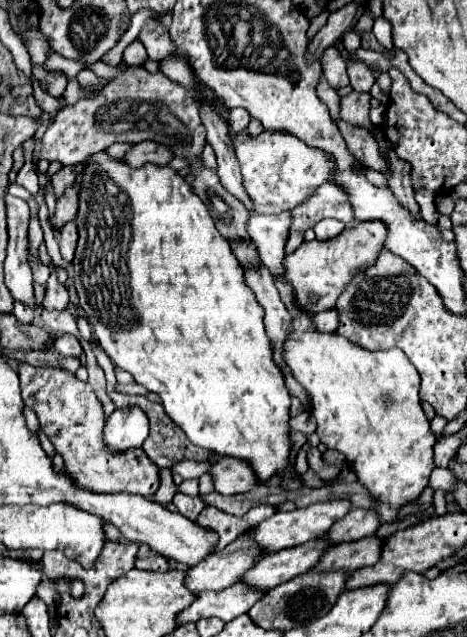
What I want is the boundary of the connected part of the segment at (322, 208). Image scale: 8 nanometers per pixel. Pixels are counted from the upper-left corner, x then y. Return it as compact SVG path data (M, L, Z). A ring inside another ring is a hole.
M323 184L317 188L317 192L307 198L303 204L299 204L293 210L293 224L289 230L289 240L287 240L287 254L295 252L299 244L303 244L303 234L307 228L313 228L317 222L323 218L339 218L345 226L347 224L357 224L351 204L347 204L347 192L339 188L339 184Z

